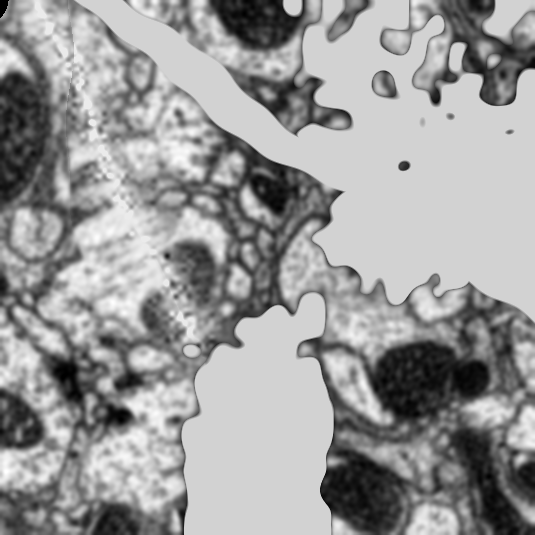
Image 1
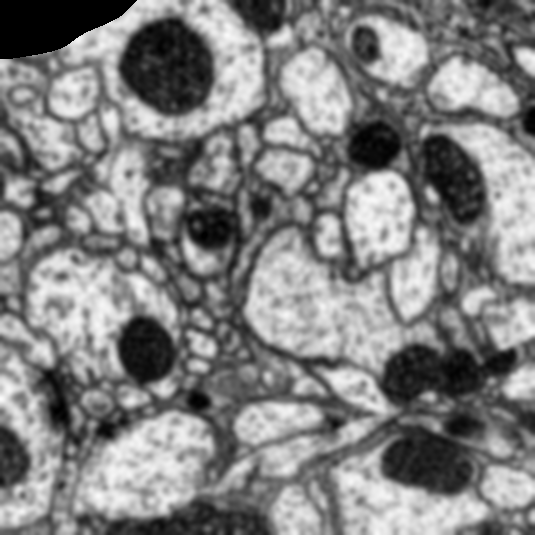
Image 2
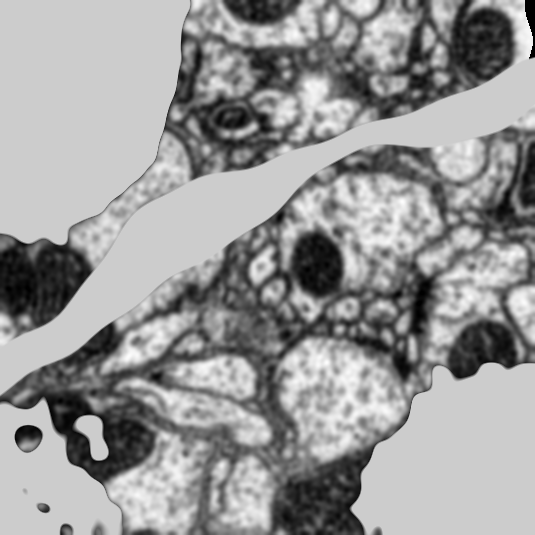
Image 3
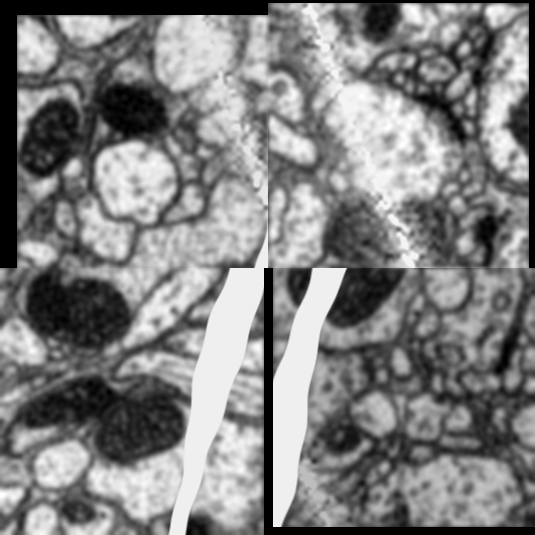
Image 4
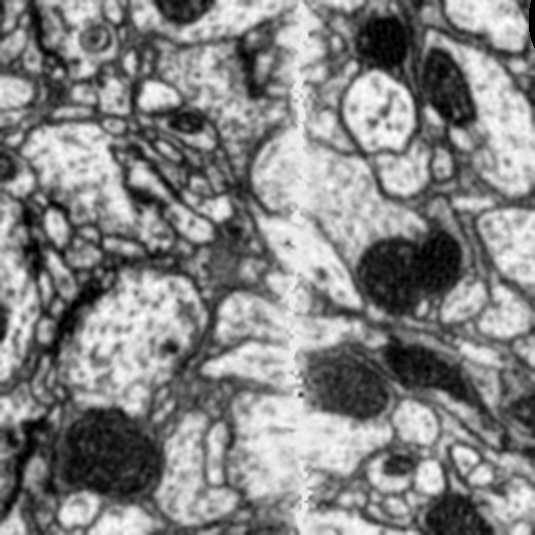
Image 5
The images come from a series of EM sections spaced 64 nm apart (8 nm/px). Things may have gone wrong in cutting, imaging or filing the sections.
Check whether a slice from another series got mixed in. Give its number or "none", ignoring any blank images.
none

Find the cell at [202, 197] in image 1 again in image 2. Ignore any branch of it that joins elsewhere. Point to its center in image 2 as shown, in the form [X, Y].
[149, 264]

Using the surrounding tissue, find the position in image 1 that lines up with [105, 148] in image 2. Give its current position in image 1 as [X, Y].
[156, 92]

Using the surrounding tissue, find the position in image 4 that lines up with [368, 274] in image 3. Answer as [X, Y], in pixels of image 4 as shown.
[432, 31]

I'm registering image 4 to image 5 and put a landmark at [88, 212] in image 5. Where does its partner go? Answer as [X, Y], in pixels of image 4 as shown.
[430, 31]

